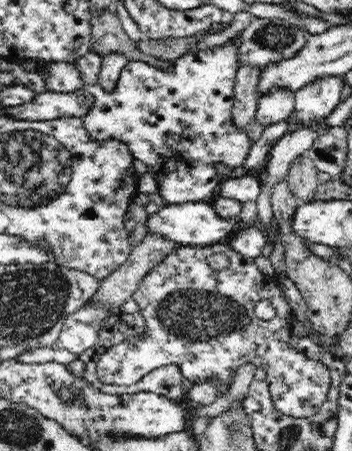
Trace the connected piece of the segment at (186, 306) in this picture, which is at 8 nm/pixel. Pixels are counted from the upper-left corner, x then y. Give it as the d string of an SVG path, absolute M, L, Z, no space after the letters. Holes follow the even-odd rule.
M227 242L207 247L177 247L159 266L143 278L141 286L133 292L133 300L139 305L139 313L144 316L148 333L144 337L131 339L112 346L98 360L98 377L105 384L127 387L137 384L146 374L171 362L181 367L184 380L191 383L219 379L220 383L231 384L232 377L239 366L252 362L263 367L268 373L270 391L274 405L283 414L293 418L309 418L318 413L320 406L327 400L332 387L332 376L326 364L306 357L290 347L289 307L281 297L278 281L272 275L263 274L254 263L253 257L237 252ZM211 254L226 254L230 265L220 271L211 269L207 258ZM259 300L269 300L275 308L275 316L262 320L255 314Z

